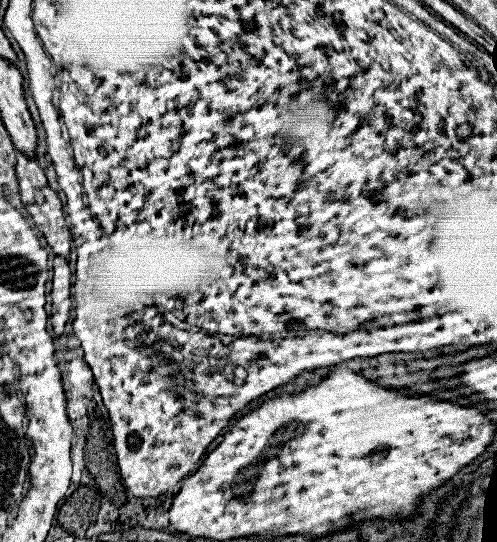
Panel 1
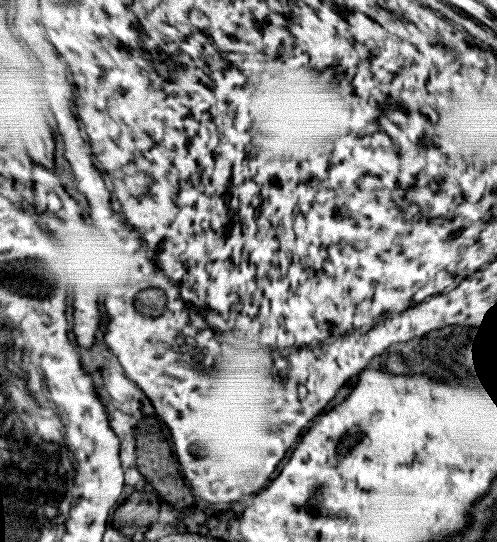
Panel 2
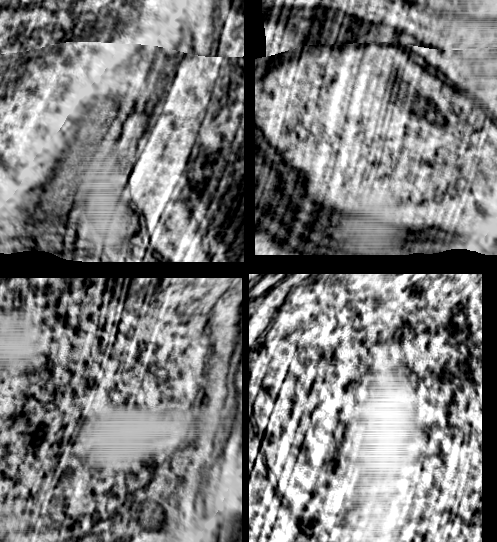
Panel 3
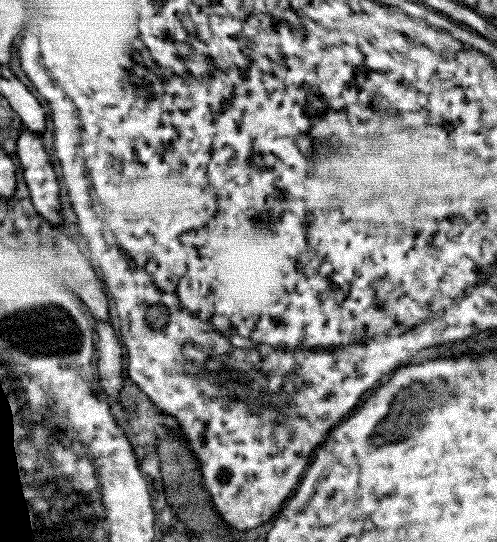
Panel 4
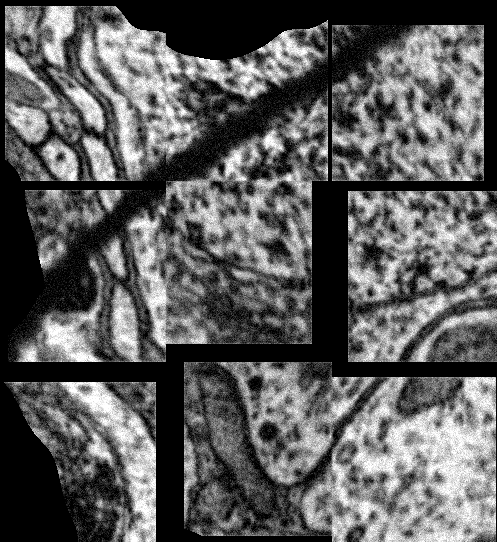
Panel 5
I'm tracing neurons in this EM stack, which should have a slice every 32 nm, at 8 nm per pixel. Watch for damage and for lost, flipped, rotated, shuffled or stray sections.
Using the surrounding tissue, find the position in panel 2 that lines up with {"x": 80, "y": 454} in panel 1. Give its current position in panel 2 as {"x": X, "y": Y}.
{"x": 132, "y": 460}

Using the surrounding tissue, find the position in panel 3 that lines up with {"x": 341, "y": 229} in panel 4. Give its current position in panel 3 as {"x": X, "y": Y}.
{"x": 455, "y": 463}

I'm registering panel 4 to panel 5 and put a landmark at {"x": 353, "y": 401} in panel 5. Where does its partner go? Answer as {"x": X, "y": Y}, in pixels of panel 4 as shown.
{"x": 325, "y": 427}

